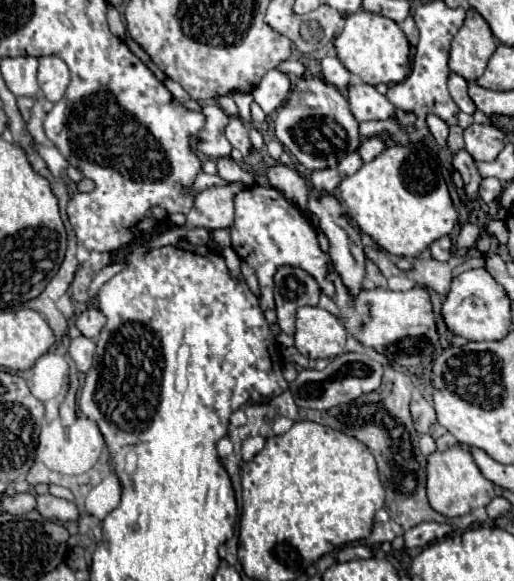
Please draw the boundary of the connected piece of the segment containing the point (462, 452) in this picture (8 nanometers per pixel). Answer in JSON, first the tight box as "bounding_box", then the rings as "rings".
{"bounding_box":[426,445,494,519],"rings":[[[456,445],[444,453],[432,453],[427,462],[426,490],[430,507],[440,515],[454,519],[486,507],[494,499],[494,485],[480,473],[466,445]]]}

